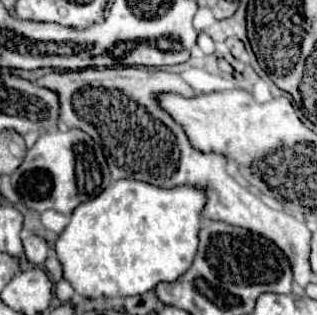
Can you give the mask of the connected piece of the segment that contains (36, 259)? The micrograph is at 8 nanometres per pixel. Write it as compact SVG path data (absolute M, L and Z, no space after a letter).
M30 233L22 239L24 243L24 253L26 253L26 259L32 263L32 265L42 265L46 261L46 251L48 251L48 245L44 239L40 239L38 235Z

